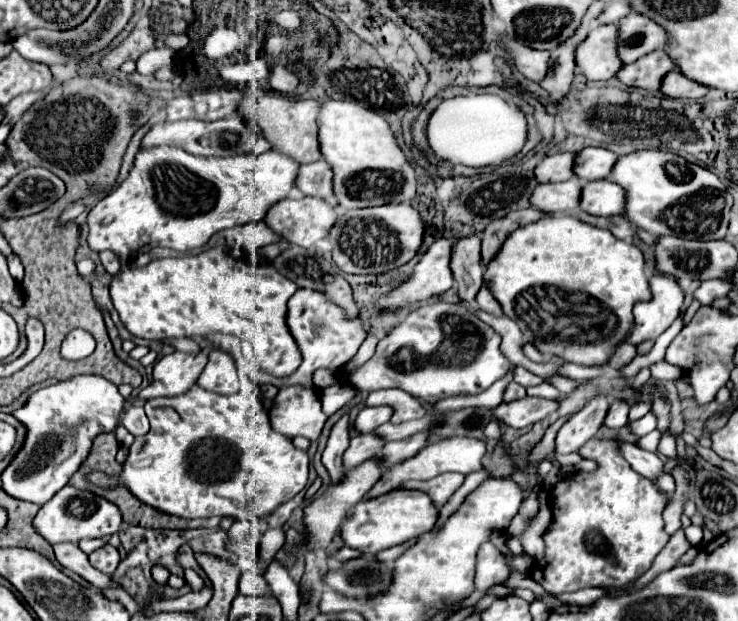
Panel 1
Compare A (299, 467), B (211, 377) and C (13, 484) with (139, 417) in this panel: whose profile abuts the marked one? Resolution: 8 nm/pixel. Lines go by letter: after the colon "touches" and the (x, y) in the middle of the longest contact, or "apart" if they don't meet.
A: touches (148, 421)
B: apart
C: touches (121, 414)

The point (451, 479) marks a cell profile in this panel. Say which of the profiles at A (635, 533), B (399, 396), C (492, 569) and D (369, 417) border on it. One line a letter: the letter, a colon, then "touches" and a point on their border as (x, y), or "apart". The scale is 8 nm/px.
A: apart
B: apart
C: apart
D: apart

